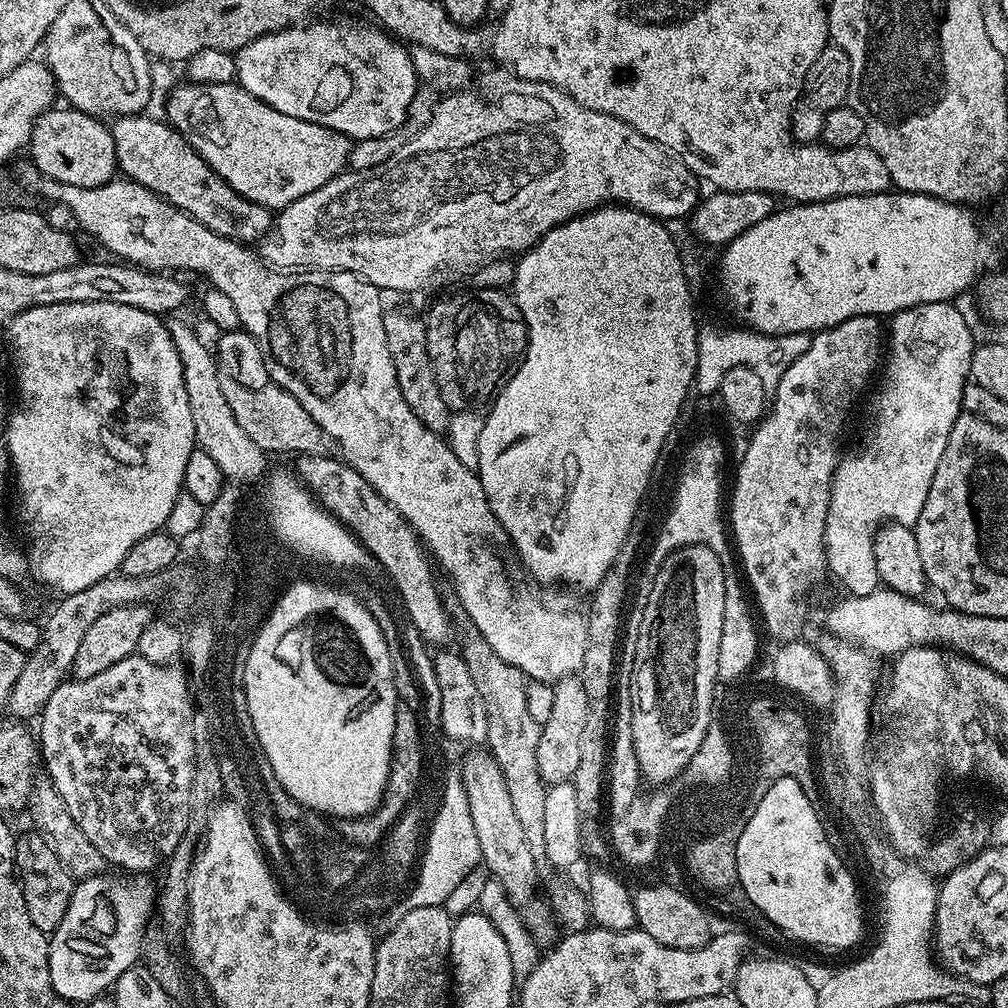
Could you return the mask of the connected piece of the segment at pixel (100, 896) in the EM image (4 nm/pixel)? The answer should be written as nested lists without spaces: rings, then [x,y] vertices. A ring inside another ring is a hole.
[[[101,874],[88,880],[81,880],[73,887],[70,906],[62,922],[50,934],[48,942],[48,961],[50,962],[50,982],[52,991],[61,1000],[69,1000],[73,1005],[87,1005],[96,997],[105,995],[115,984],[116,979],[126,970],[137,967],[146,943],[144,927],[154,916],[154,884],[144,874],[129,878],[124,874]]]

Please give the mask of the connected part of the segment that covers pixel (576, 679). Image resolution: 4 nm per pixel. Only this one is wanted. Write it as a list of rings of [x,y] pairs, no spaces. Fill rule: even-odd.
[[[579,675],[567,676],[554,685],[554,707],[550,718],[540,725],[538,738],[538,774],[545,785],[571,781],[578,767],[579,754],[586,743],[590,719],[587,716],[586,690]]]

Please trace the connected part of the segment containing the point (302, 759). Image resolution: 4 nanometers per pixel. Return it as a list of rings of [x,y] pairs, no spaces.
[[[287,585],[273,606],[268,620],[268,628],[263,628],[260,640],[252,647],[252,660],[246,662],[246,696],[242,700],[247,708],[246,720],[264,751],[267,767],[273,767],[278,778],[284,780],[287,788],[292,788],[302,802],[316,804],[318,810],[364,812],[370,810],[375,796],[380,796],[380,784],[392,768],[392,652],[388,649],[385,629],[368,611],[363,599],[351,596],[348,590],[338,594],[325,594],[324,588],[294,588]]]

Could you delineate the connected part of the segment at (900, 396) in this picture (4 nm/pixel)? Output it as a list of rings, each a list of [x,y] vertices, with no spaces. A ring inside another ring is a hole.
[[[930,302],[906,308],[891,317],[892,333],[886,336],[886,359],[879,373],[880,385],[872,396],[872,413],[868,416],[868,429],[860,440],[860,445],[852,453],[841,455],[840,463],[836,465],[832,475],[832,489],[830,490],[830,502],[826,510],[826,530],[824,531],[824,549],[828,558],[827,571],[832,572],[840,579],[840,584],[845,588],[848,596],[869,596],[881,587],[880,576],[876,572],[876,555],[874,554],[874,538],[876,532],[883,525],[891,522],[893,524],[906,524],[915,526],[918,522],[918,514],[922,514],[922,506],[926,506],[926,494],[930,494],[930,482],[934,482],[934,470],[938,470],[938,462],[942,462],[942,450],[946,450],[946,438],[950,438],[950,430],[954,430],[954,422],[962,414],[960,403],[964,388],[970,382],[968,371],[970,370],[970,358],[974,341],[970,328],[966,326],[961,314],[952,302]]]

